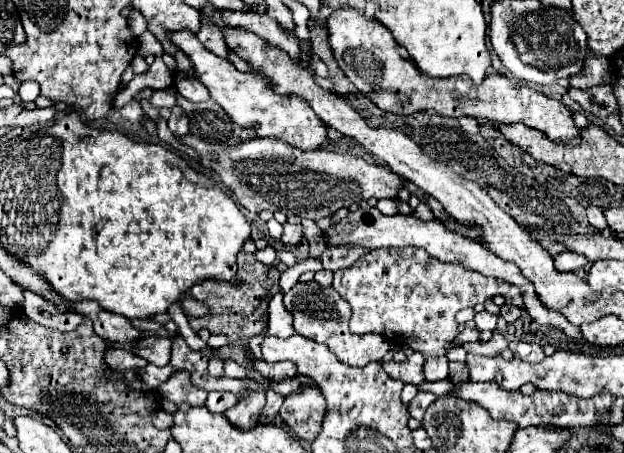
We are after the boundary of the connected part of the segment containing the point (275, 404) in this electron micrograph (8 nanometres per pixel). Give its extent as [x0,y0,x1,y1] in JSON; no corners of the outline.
[262,390,284,418]

